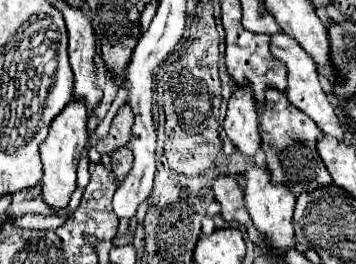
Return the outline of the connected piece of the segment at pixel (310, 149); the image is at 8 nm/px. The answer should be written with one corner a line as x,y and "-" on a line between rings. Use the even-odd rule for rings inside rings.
269,89
265,97
265,109
259,115
259,135
261,147
267,155
267,167
271,173
271,183
287,185
295,197
301,193
313,193
321,187
329,187
333,183
327,167
323,165
317,153
317,141
323,137
321,129
301,111
297,111
283,93

